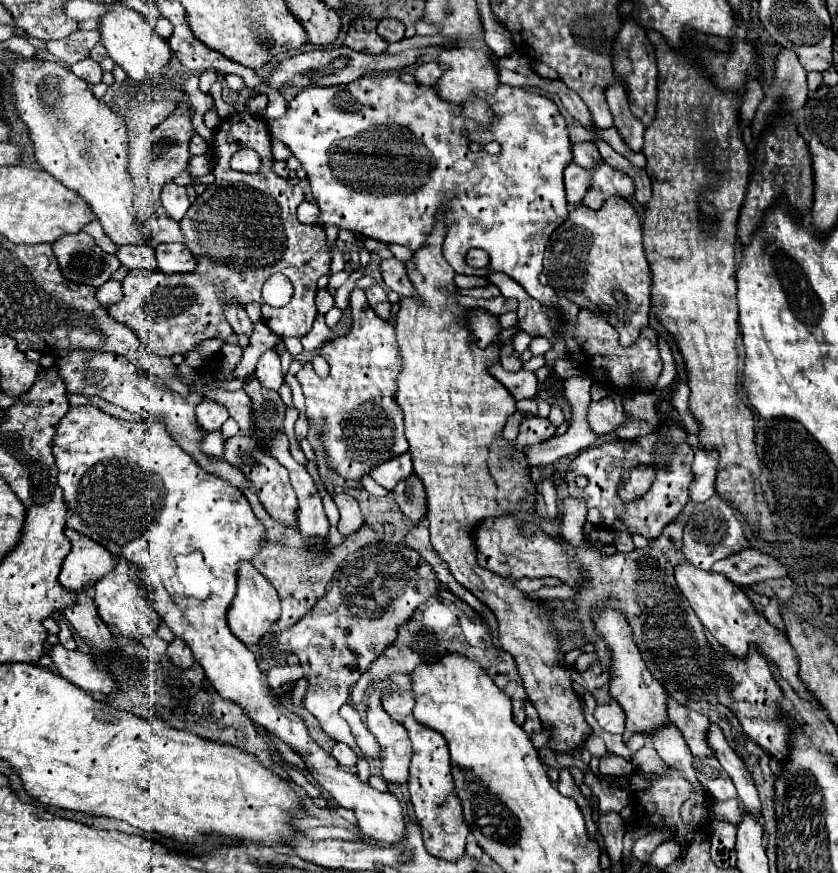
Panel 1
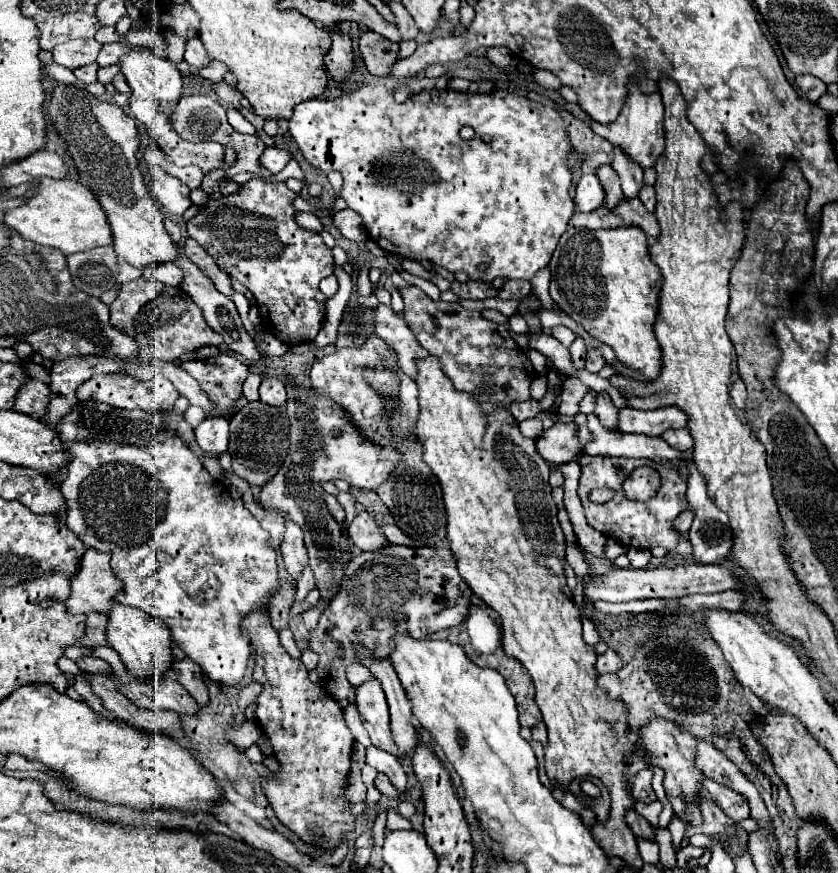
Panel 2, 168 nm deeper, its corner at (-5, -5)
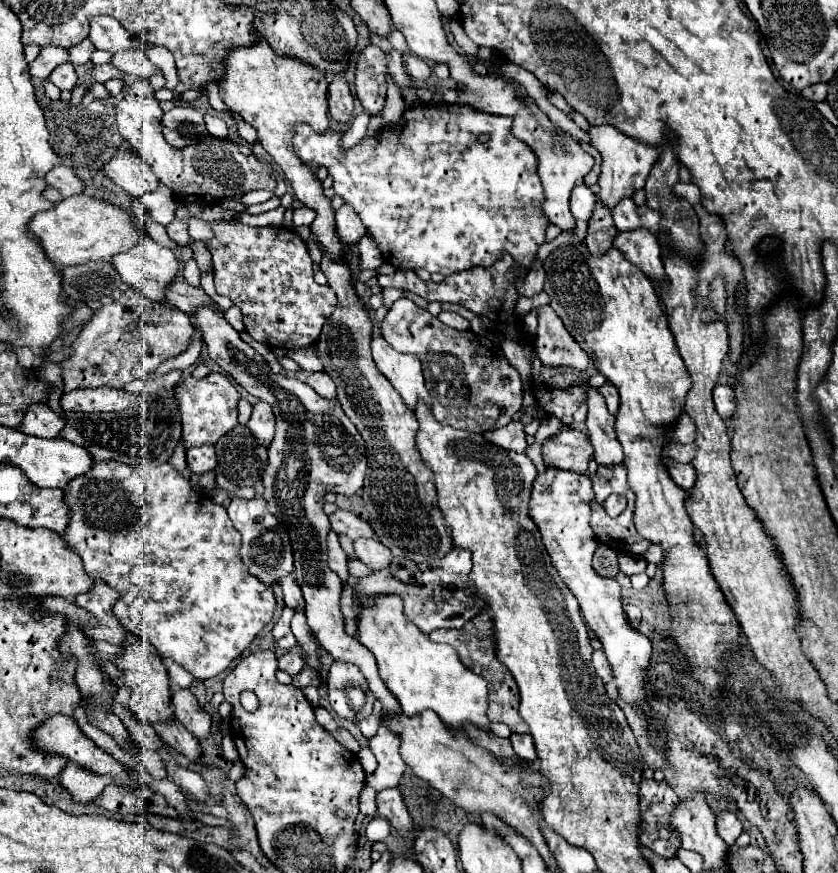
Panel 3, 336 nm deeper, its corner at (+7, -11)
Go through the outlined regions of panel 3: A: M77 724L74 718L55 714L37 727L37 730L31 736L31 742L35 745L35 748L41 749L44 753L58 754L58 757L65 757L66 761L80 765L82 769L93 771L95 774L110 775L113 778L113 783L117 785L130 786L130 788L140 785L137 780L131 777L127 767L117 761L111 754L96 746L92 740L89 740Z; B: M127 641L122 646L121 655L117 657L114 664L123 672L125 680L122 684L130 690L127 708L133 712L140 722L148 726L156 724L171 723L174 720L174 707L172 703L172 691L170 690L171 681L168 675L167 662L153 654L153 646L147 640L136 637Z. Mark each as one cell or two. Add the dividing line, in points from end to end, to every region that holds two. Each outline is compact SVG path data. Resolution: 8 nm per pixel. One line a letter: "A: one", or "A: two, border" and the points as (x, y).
A: one
B: one

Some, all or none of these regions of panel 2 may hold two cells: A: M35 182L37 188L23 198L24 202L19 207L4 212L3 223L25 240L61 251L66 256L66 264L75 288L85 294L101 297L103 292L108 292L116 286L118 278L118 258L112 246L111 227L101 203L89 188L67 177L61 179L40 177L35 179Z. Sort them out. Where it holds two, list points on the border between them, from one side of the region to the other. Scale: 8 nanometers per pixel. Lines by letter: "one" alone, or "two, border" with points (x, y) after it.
A: two, border (111, 245), (97, 246), (88, 250), (69, 253), (66, 256)

